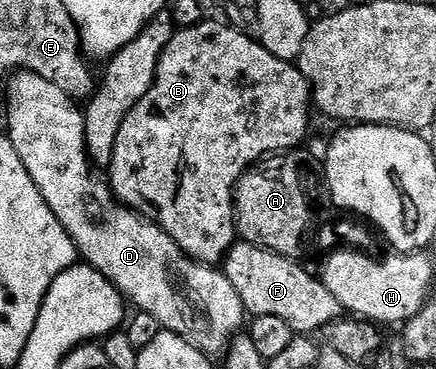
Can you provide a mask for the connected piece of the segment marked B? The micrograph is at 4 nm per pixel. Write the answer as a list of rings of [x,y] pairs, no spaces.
[[[211,21],[199,23],[190,29],[179,29],[170,37],[170,45],[166,45],[162,61],[158,61],[158,73],[154,77],[154,85],[150,85],[150,93],[146,93],[146,97],[142,97],[142,101],[138,101],[138,105],[130,109],[126,121],[122,121],[122,129],[118,129],[118,145],[114,145],[112,165],[106,171],[112,194],[124,206],[137,211],[139,215],[144,215],[151,223],[159,225],[187,253],[188,258],[195,259],[197,263],[223,264],[225,256],[238,239],[236,186],[240,184],[240,178],[261,161],[279,156],[276,155],[279,151],[294,150],[308,135],[308,107],[312,106],[312,89],[308,86],[306,77],[300,72],[299,66],[295,62],[274,57],[270,49],[260,44],[259,38],[252,36],[251,39],[236,27],[227,27],[224,23],[211,23]]]

